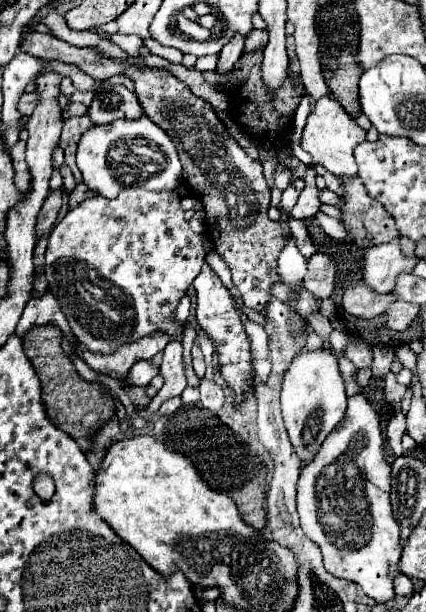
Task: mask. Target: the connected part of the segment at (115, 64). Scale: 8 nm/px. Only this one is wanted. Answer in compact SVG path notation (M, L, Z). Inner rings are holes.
M24 28L20 50L38 58L56 58L62 62L78 64L94 80L108 80L112 76L128 76L136 84L136 96L144 114L160 126L176 144L182 162L182 182L202 202L206 212L206 232L214 242L214 250L222 256L232 272L232 282L240 292L244 306L260 312L270 294L270 284L278 282L276 260L284 246L284 234L278 224L268 218L270 188L262 174L262 162L252 160L246 150L228 134L224 122L216 116L212 104L192 94L192 90L166 68L128 66L116 58L98 52L96 48L78 48L58 40L52 34L40 34Z

